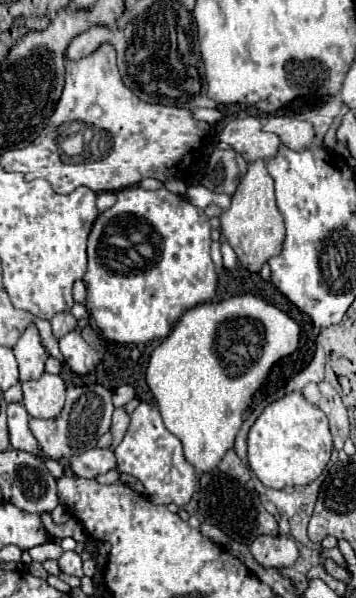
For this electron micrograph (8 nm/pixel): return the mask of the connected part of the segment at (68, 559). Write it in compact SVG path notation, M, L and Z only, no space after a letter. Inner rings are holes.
M63 552L63 556L57 560L57 564L65 574L71 574L71 576L77 576L77 578L83 576L81 558L79 558L77 552Z

